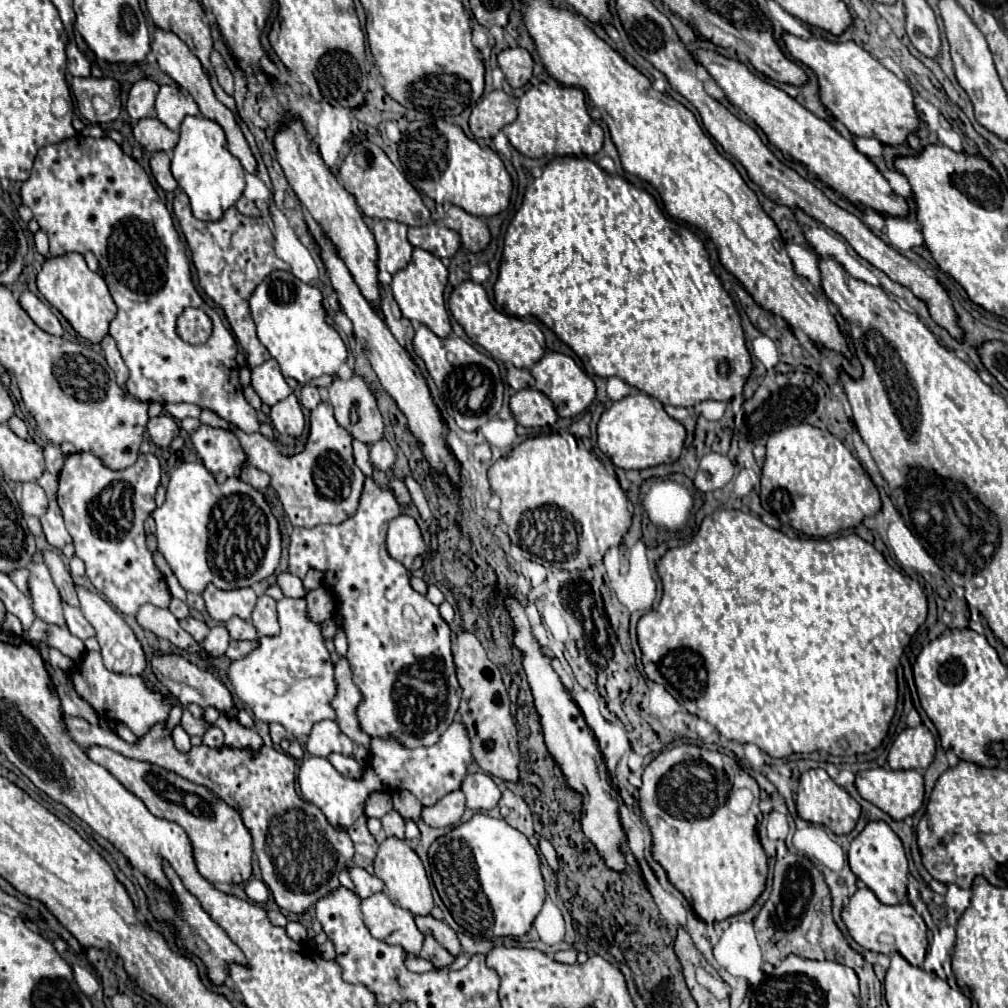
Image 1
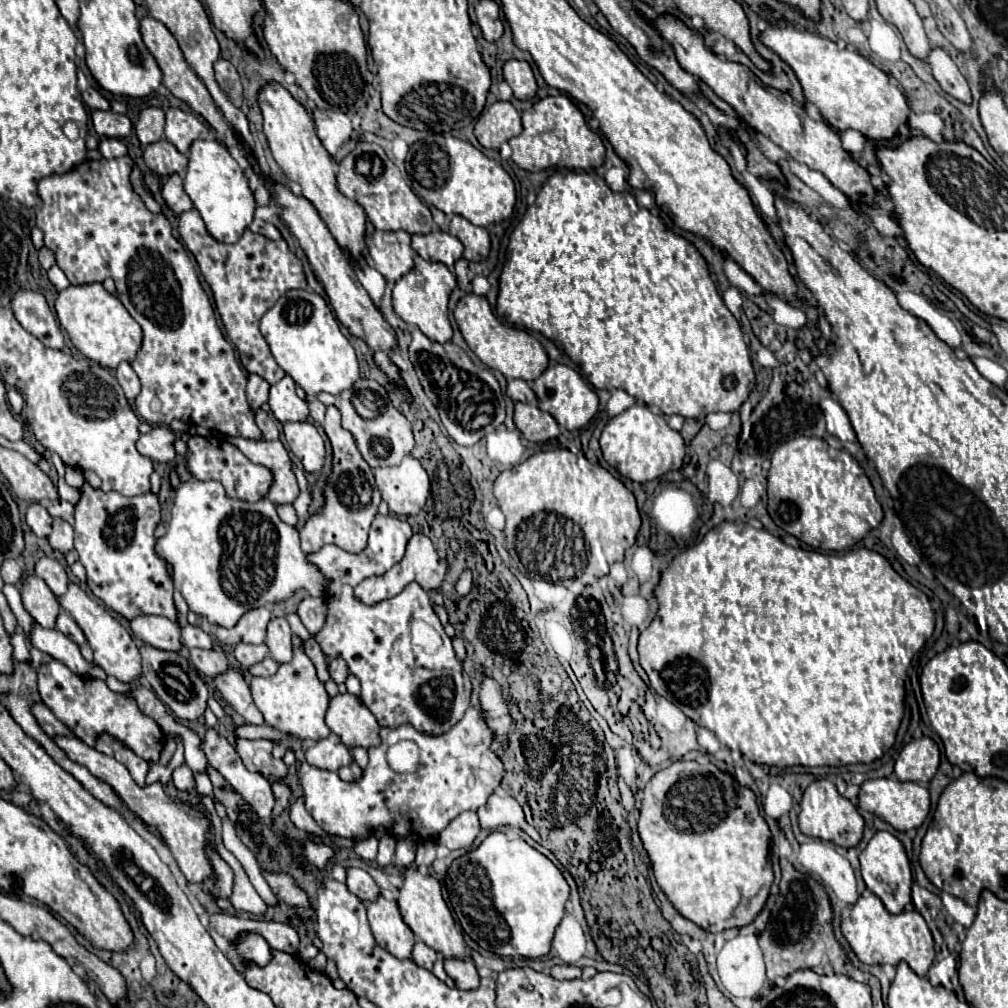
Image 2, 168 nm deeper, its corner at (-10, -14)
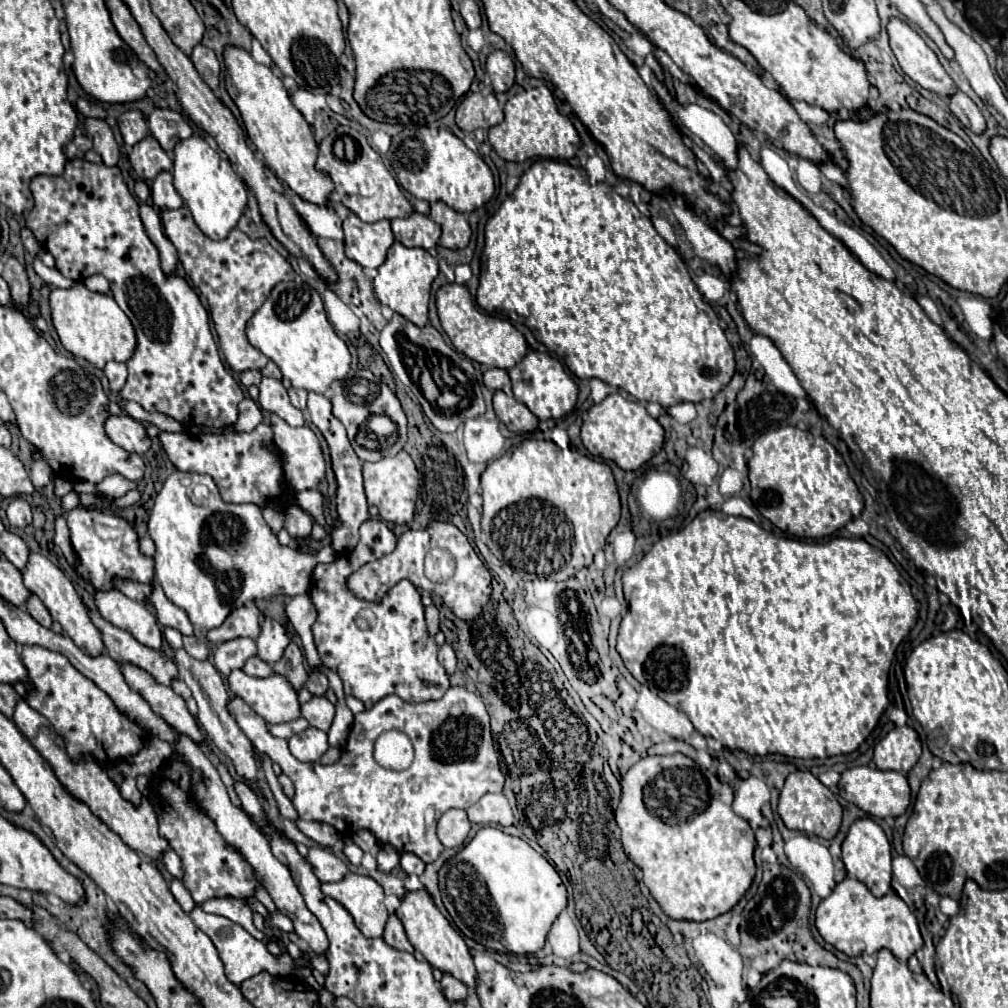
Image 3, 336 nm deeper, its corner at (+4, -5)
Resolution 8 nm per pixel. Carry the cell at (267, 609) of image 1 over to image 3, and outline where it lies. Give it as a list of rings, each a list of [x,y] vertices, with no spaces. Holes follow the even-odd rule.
[[[265,617],[261,623],[261,635],[257,639],[257,655],[269,665],[277,663],[283,657],[285,647],[289,645],[289,635],[281,623],[271,617]]]

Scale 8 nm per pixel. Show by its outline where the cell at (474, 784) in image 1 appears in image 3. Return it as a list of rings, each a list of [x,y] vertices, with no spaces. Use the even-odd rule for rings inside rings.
[[[487,793],[467,809],[471,823],[513,825],[513,811],[503,793]]]

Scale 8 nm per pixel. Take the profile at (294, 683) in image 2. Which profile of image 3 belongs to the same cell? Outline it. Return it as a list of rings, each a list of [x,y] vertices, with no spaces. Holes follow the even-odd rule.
[[[235,669],[227,677],[227,683],[231,693],[241,697],[269,725],[287,723],[299,717],[301,707],[297,701],[297,691],[281,675],[259,679]]]

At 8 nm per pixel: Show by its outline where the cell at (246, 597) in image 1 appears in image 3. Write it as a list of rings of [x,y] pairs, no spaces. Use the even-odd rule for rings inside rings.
[[[243,605],[235,609],[221,627],[211,629],[207,633],[207,639],[215,645],[237,639],[237,637],[251,637],[257,639],[261,633],[259,629],[259,609],[255,605]]]

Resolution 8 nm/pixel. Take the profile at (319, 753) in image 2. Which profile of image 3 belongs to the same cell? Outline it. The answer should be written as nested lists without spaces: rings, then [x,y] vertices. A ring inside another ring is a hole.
[[[309,727],[303,733],[297,733],[289,739],[289,751],[299,761],[319,761],[327,749],[329,749],[327,733],[315,727]]]

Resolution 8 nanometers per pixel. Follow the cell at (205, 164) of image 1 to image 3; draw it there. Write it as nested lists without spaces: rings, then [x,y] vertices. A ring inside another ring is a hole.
[[[197,135],[175,145],[173,163],[173,185],[191,209],[197,227],[209,239],[225,239],[243,215],[243,209],[247,207],[247,187],[241,177],[233,171],[227,159],[219,157],[219,153],[209,147],[203,137]]]

